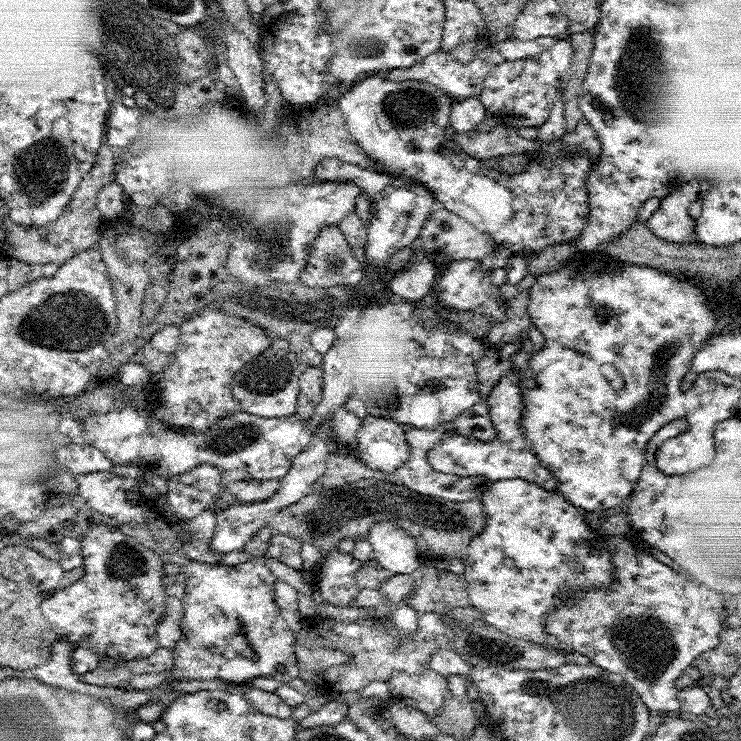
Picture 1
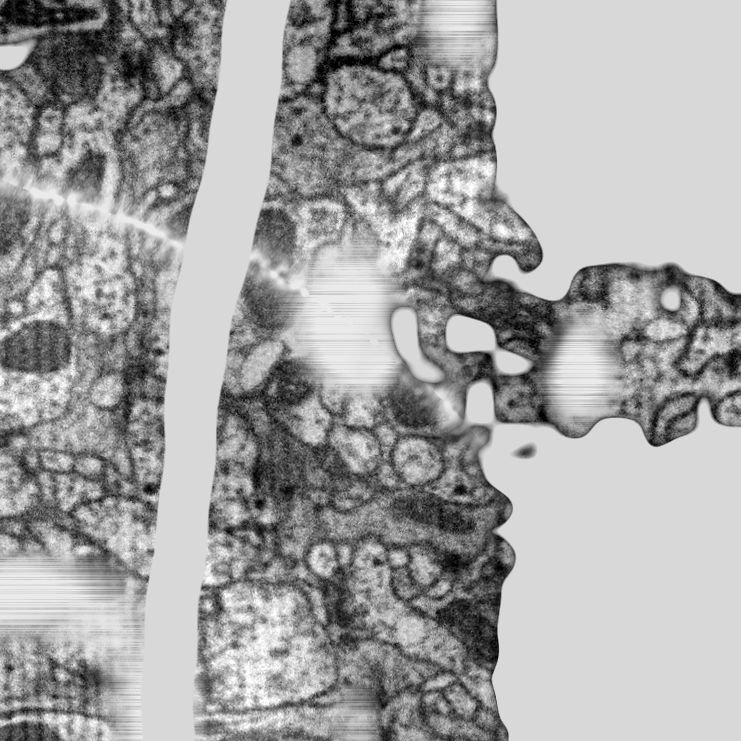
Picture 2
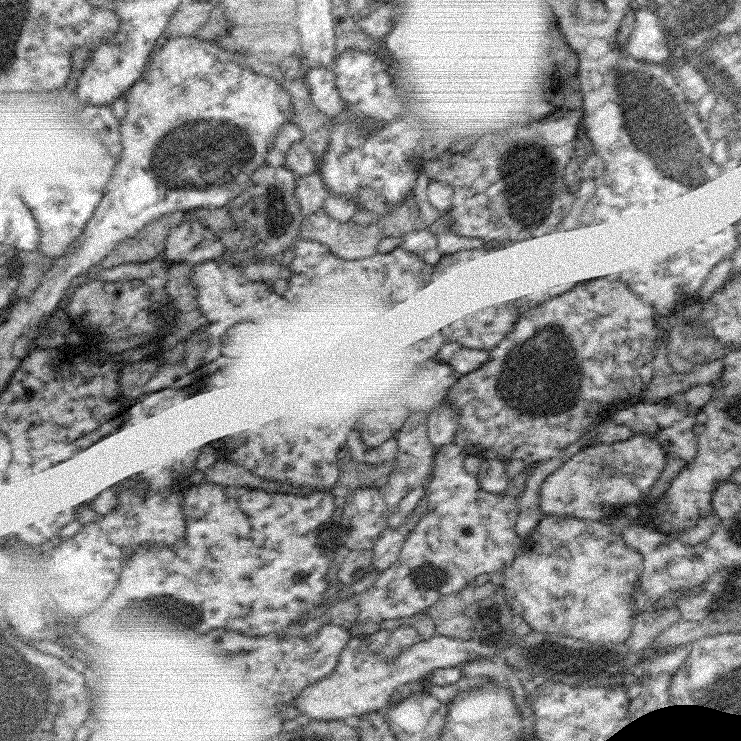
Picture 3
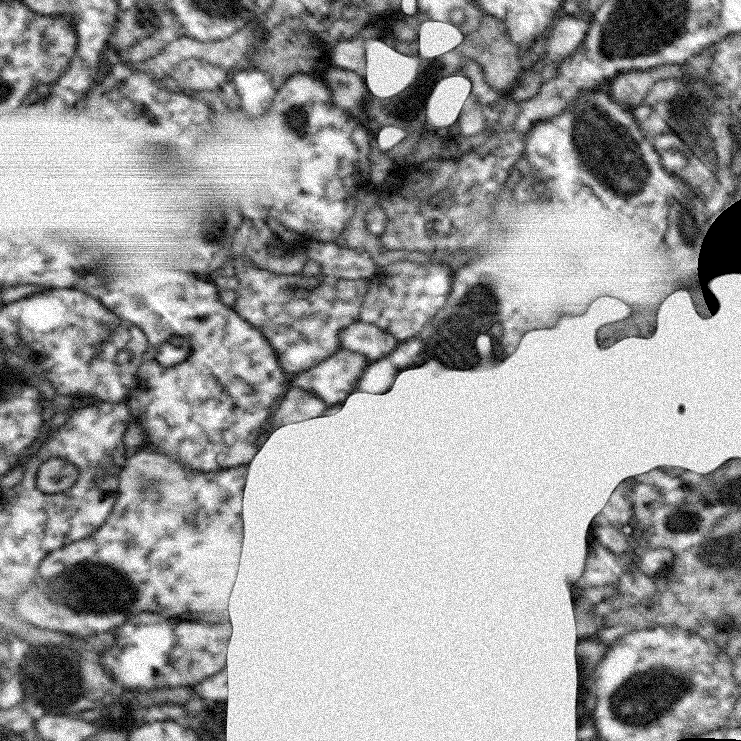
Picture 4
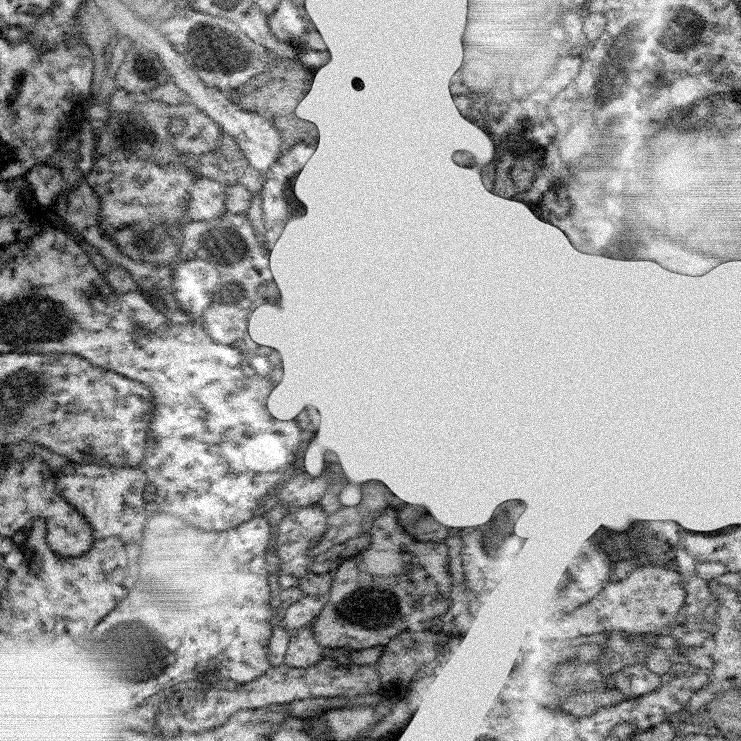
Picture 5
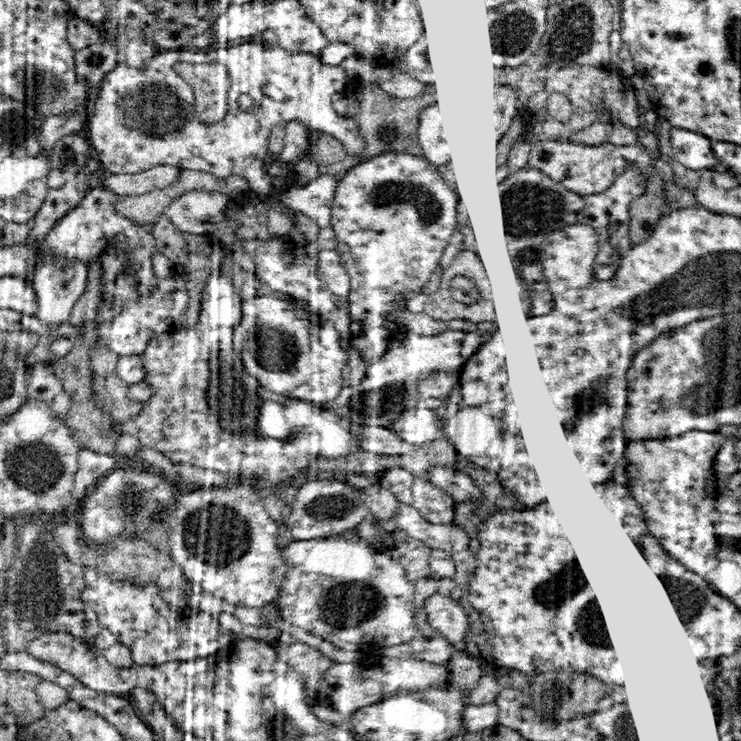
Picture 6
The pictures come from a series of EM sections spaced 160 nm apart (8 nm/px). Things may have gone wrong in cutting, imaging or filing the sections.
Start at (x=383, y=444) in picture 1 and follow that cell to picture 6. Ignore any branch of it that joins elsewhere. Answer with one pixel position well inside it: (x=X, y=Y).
(x=460, y=488)

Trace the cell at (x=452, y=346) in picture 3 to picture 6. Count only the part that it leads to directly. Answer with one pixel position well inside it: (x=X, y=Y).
(x=391, y=388)

